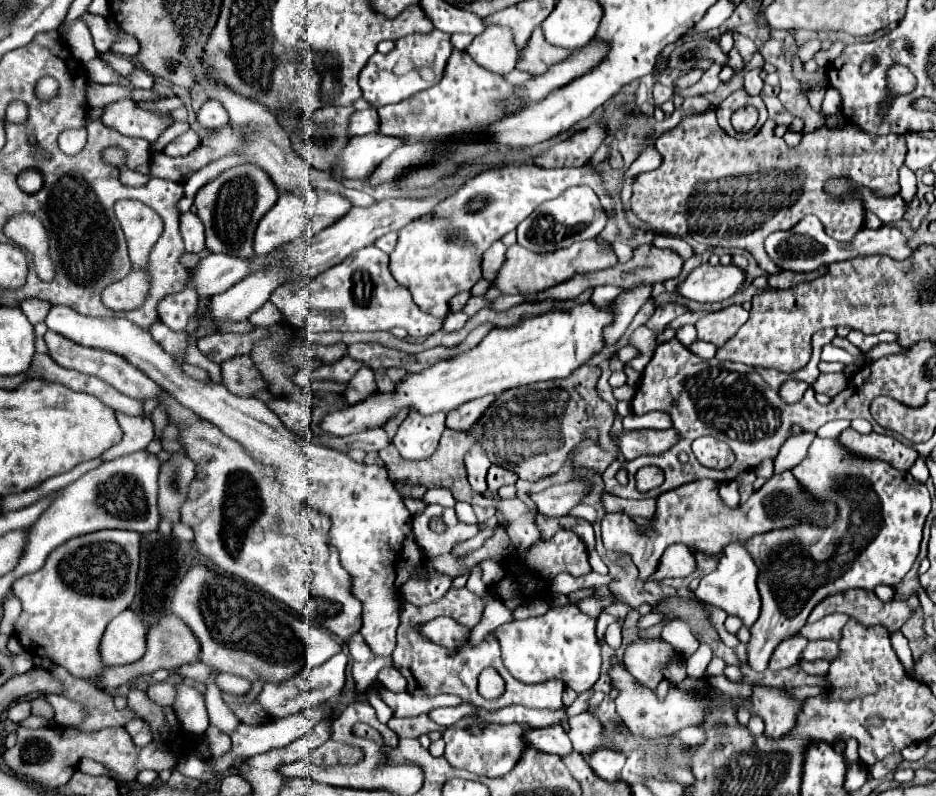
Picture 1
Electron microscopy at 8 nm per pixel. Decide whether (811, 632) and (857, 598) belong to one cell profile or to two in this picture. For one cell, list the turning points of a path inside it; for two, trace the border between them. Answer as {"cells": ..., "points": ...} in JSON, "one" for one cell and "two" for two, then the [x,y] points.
{"cells":"two","points":[[807,624],[815,623],[816,621],[822,620],[824,617],[827,617],[828,615],[834,613],[843,613],[851,618]]}

